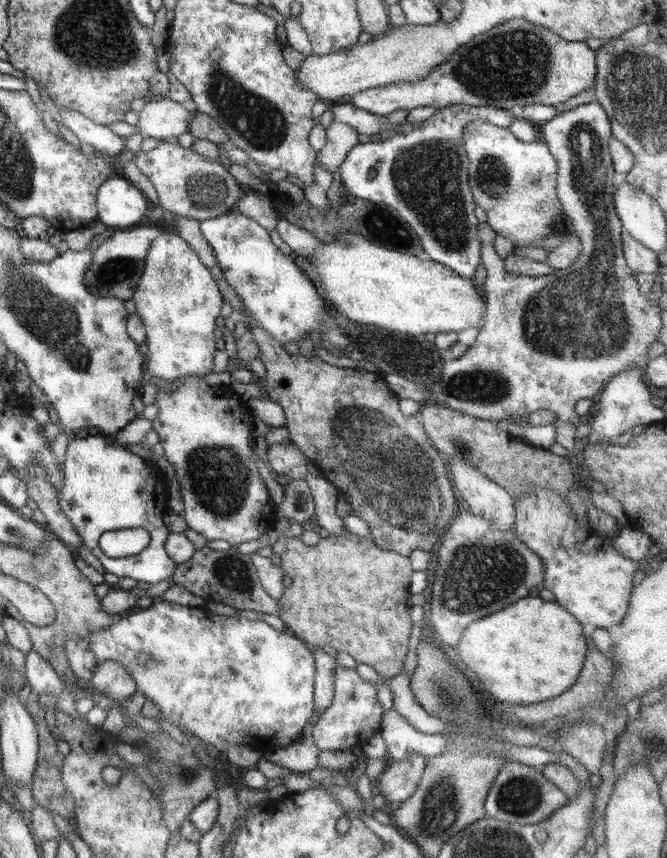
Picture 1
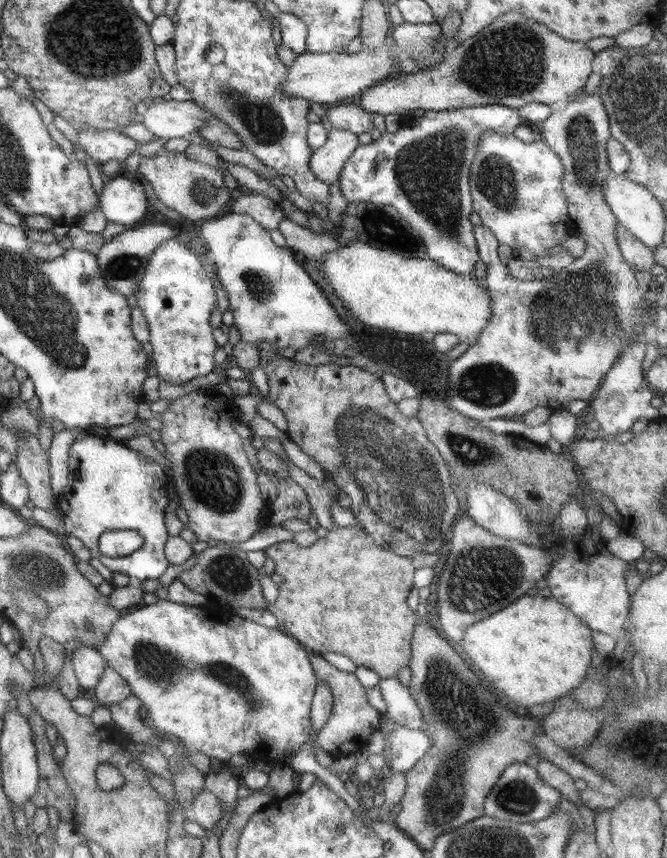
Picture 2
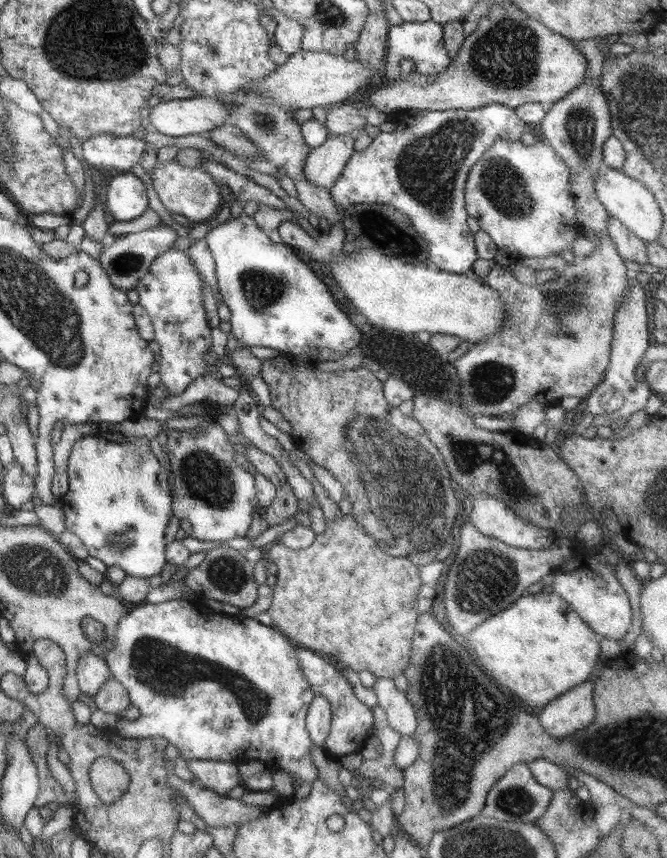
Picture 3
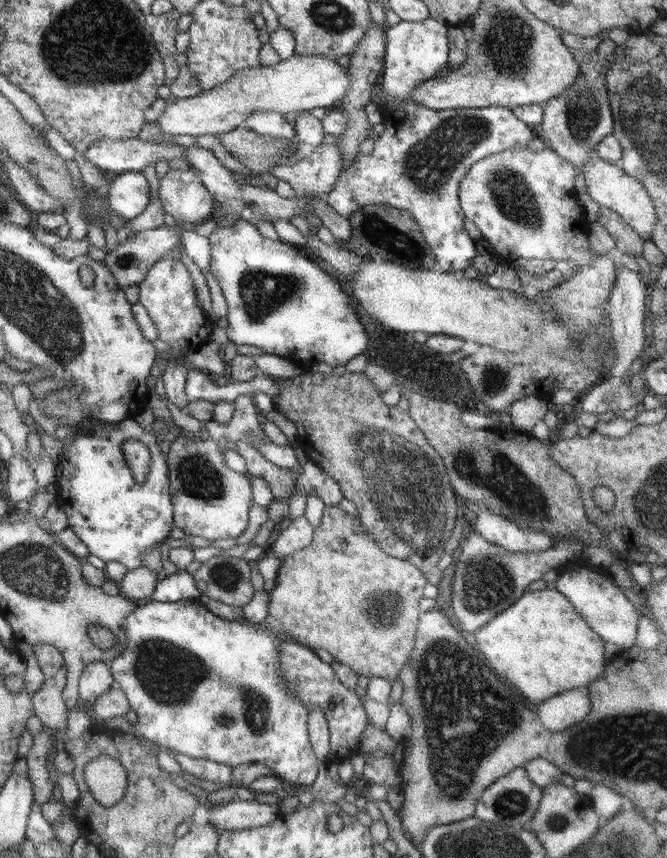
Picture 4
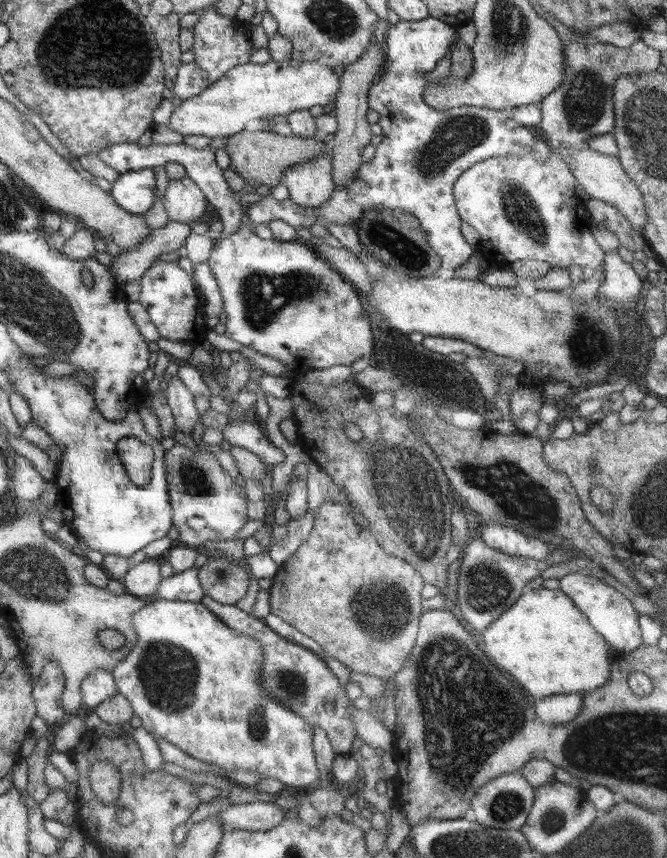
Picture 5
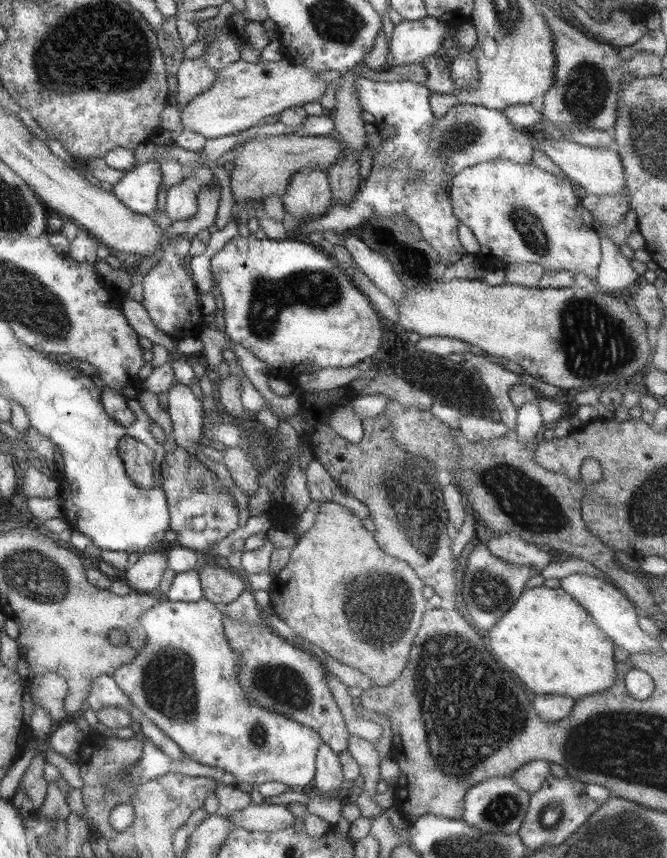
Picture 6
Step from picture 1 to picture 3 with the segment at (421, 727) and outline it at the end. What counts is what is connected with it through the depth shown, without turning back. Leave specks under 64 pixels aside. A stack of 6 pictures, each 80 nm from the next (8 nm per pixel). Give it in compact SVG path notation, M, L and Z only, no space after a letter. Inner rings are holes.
M377 677L373 686L378 704L384 707L387 721L401 737L414 735L417 724L416 711L405 691L398 691L393 679Z

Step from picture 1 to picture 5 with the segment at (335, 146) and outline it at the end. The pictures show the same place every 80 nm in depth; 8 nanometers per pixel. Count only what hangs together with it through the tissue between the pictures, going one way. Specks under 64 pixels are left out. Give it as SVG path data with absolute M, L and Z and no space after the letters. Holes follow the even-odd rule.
M321 154L314 160L295 164L283 172L283 184L288 188L289 199L298 206L304 208L316 208L328 202L332 193L335 191L335 184L332 176L332 157L333 154Z

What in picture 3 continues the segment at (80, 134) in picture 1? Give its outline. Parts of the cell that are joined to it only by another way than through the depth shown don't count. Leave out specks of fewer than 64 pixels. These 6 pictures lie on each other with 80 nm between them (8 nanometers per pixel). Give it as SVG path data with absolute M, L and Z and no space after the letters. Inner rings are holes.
M98 134L81 143L85 162L97 172L108 169L112 173L132 171L150 144L135 136Z

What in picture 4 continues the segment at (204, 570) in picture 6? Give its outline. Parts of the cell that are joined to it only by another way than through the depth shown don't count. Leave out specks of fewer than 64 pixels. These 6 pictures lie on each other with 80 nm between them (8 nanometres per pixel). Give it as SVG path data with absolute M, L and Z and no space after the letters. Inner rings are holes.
M216 555L193 573L202 595L243 607L256 592L251 583L252 563L242 557Z

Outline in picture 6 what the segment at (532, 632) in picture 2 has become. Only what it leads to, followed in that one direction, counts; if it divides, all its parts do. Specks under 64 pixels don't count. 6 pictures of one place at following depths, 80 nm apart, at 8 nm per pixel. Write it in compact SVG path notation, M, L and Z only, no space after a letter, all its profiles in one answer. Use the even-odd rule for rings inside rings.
M536 586L518 597L512 608L500 618L500 622L488 632L486 646L494 658L504 664L512 674L518 674L520 682L536 694L555 694L579 699L608 690L617 681L617 662L614 660L614 641L600 630L594 618L563 588Z

